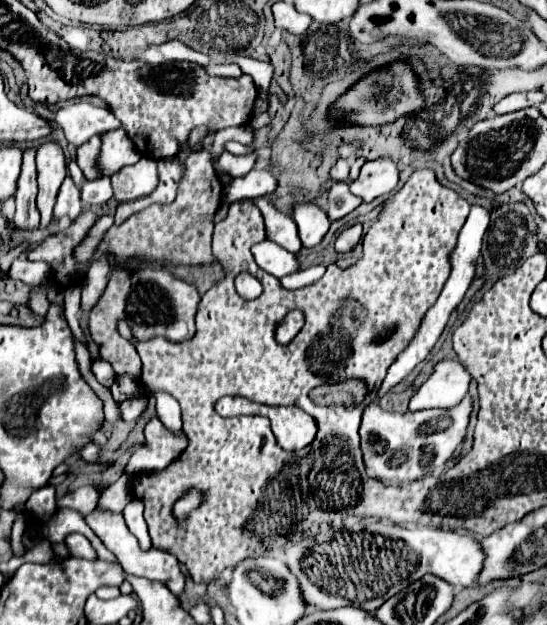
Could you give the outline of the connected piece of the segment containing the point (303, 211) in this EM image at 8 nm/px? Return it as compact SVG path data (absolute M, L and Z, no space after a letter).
M295 203L293 207L293 221L297 223L299 237L303 241L303 247L315 247L321 243L323 235L329 231L327 213L319 209L313 203Z

